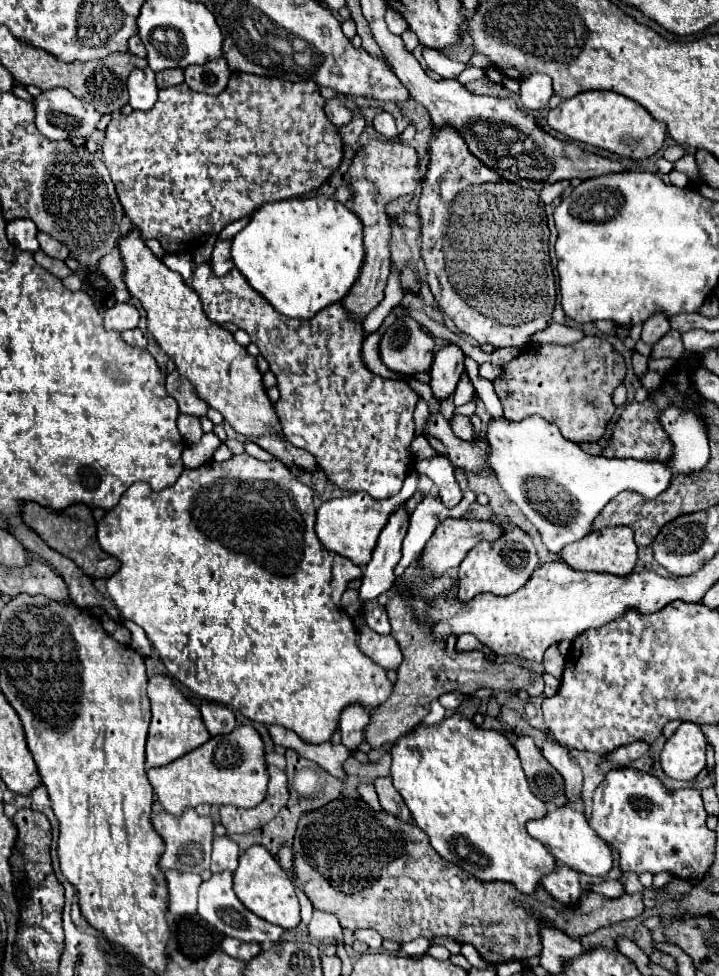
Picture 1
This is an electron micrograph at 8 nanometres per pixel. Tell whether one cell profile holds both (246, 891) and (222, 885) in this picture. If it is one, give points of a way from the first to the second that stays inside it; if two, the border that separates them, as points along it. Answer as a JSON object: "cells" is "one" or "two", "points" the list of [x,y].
{"cells":"two","points":[[233,873],[233,889],[238,900],[256,916],[281,926],[287,931]]}

